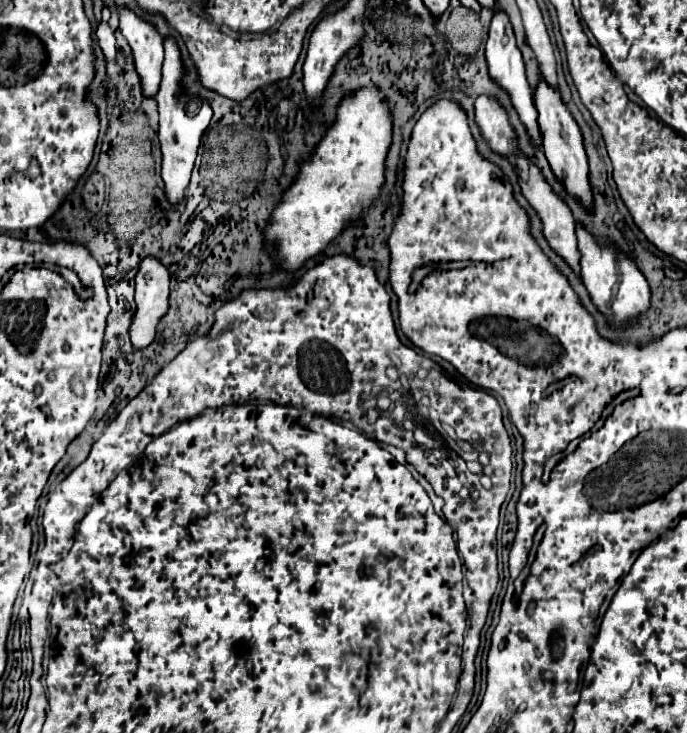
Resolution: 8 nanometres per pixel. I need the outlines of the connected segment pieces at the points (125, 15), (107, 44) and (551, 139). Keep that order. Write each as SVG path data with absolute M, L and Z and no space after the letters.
M123 6L119 10L119 16L121 16L119 30L127 38L131 50L133 50L135 68L137 68L137 72L141 76L141 84L143 84L143 94L155 96L159 90L159 82L161 82L163 38L157 32L155 24L139 18L127 6Z
M103 18L103 22L97 26L95 34L97 34L97 44L101 46L101 50L107 56L107 62L113 64L113 60L115 60L115 36L107 24L107 18Z
M539 78L537 88L533 92L535 96L535 108L539 112L539 128L541 128L541 138L543 138L543 152L555 172L555 176L565 184L567 192L577 196L587 208L591 208L591 186L589 186L589 178L587 178L587 156L585 156L585 148L583 148L583 136L581 130L575 122L575 118L571 116L569 108L565 106L559 88L551 88L551 84L547 84L543 78Z

